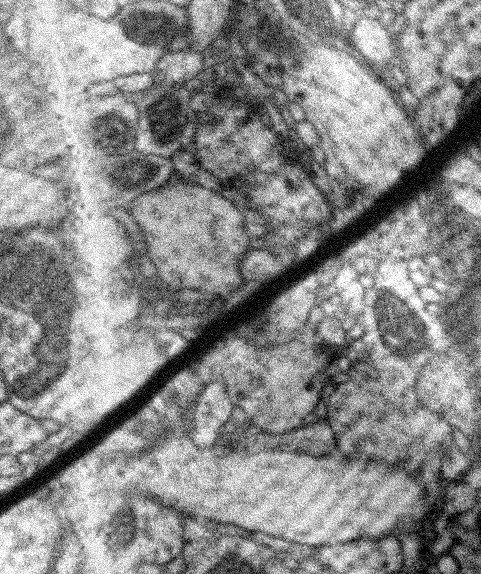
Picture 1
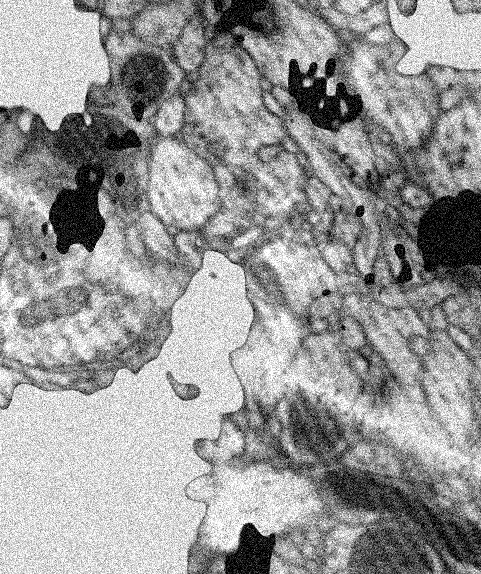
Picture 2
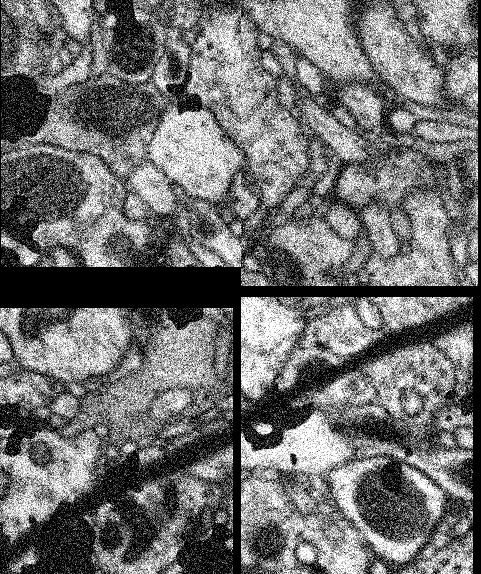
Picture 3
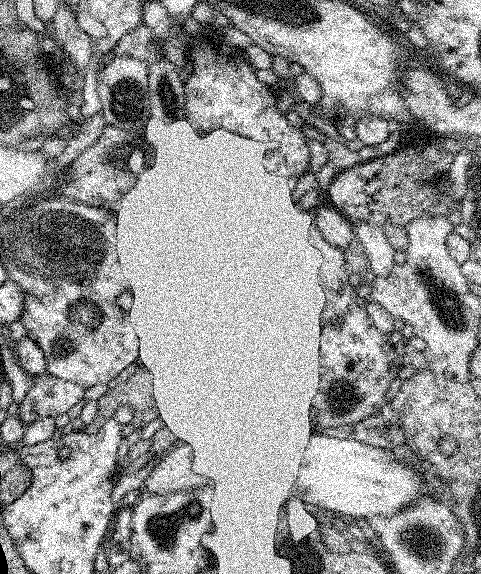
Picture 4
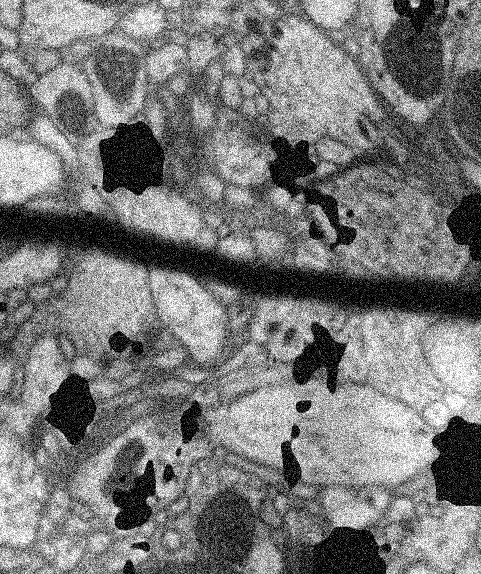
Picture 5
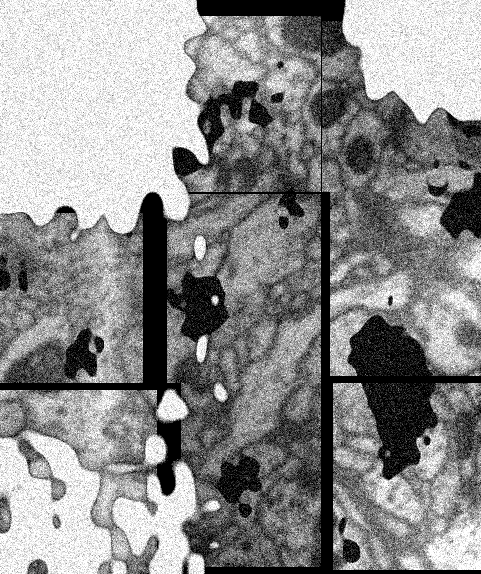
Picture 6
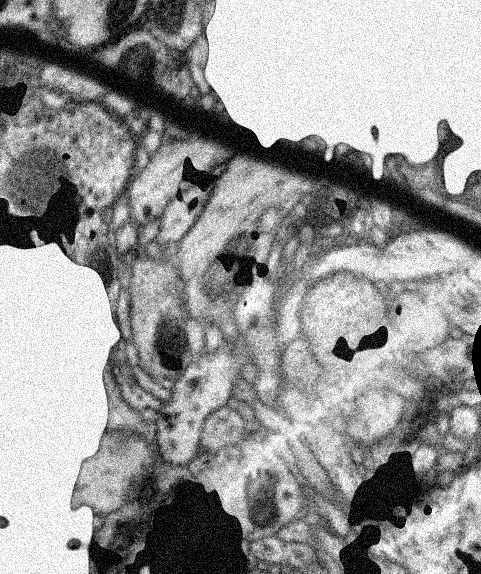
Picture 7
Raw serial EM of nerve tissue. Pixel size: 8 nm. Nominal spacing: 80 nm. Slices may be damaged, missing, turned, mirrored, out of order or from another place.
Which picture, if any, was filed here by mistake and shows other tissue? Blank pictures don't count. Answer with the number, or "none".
none

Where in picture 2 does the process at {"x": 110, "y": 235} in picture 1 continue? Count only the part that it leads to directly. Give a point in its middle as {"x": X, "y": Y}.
{"x": 154, "y": 234}

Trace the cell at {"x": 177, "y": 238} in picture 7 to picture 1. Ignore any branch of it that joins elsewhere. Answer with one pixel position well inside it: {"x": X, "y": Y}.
{"x": 260, "y": 266}

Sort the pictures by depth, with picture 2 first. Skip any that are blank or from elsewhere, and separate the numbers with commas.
2, 3, 4, 1, 5, 6, 7

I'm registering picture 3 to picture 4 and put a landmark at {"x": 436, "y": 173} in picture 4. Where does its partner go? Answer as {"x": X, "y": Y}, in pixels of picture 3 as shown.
{"x": 433, "y": 156}

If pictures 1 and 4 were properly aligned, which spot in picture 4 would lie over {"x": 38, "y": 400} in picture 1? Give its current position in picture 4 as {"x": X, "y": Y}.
{"x": 72, "y": 361}

